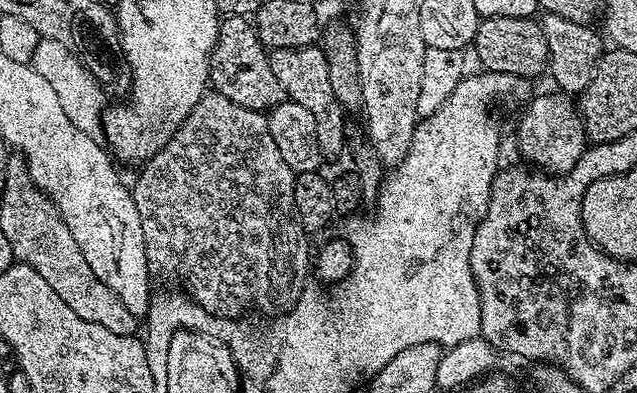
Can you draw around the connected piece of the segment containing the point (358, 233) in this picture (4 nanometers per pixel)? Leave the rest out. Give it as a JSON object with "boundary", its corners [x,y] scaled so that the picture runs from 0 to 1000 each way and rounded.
{"boundary":[[[750,181],[752,186],[735,183],[728,191],[717,221],[711,229],[711,242],[699,262],[688,272],[680,293],[662,300],[651,321],[648,364],[628,420],[619,422],[620,440],[606,453],[600,478],[598,527],[589,532],[586,547],[576,547],[571,562],[564,562],[551,585],[542,595],[542,611],[551,628],[554,646],[554,672],[551,697],[540,705],[537,715],[526,725],[532,740],[532,796],[551,817],[551,837],[595,837],[589,858],[595,858],[595,888],[601,888],[601,919],[608,924],[608,888],[653,888],[658,878],[688,878],[691,883],[706,883],[721,878],[725,868],[735,868],[755,850],[755,761],[752,758],[752,730],[746,718],[743,679],[739,677],[739,641],[743,639],[743,598],[761,557],[761,537],[771,514],[771,489],[774,486],[774,455],[786,427],[783,412],[783,318],[777,310],[777,265],[790,257],[794,247],[808,247],[819,232],[824,216],[823,198],[812,191],[793,191],[791,186],[768,186]]]}

